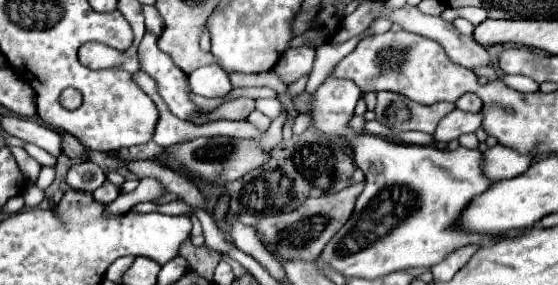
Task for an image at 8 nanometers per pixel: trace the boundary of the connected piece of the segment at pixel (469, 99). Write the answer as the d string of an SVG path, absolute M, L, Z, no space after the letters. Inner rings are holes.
M466 93L466 95L462 95L462 97L456 101L456 107L458 107L458 109L462 109L462 111L478 113L478 111L482 109L482 103L480 103L480 97L478 97L478 95Z

